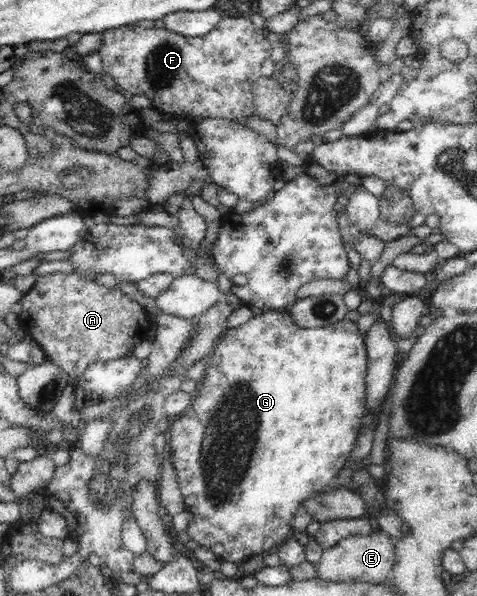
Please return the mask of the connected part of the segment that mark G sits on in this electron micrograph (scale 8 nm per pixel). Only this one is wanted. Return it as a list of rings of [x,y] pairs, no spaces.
[[[287,310],[258,311],[244,324],[227,329],[222,334],[220,344],[216,345],[210,358],[207,359],[205,375],[202,384],[198,386],[193,404],[174,421],[170,428],[170,440],[166,451],[171,451],[171,465],[176,472],[177,481],[183,496],[186,511],[190,513],[187,534],[217,556],[220,561],[240,564],[254,556],[267,554],[270,548],[284,542],[292,534],[294,528],[290,525],[292,516],[300,512],[299,503],[308,495],[328,487],[357,443],[358,435],[366,417],[366,375],[367,346],[360,334],[357,323],[348,319],[330,323],[328,326],[308,327],[298,326]]]

